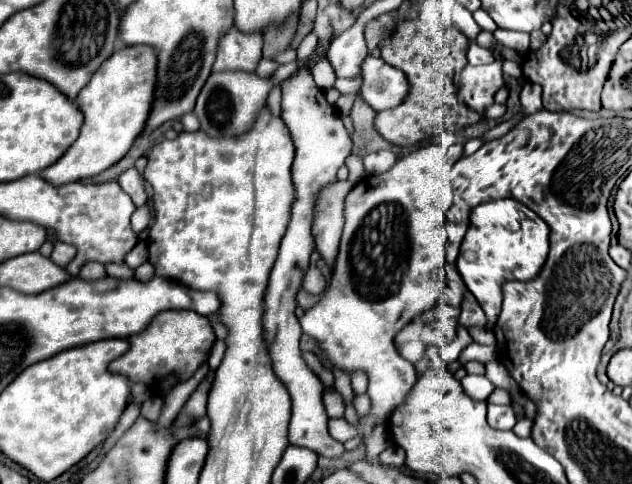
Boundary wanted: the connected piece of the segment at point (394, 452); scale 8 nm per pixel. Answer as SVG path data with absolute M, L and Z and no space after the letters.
M396 446L388 447L379 455L379 461L386 465L401 467L405 462L405 452Z

